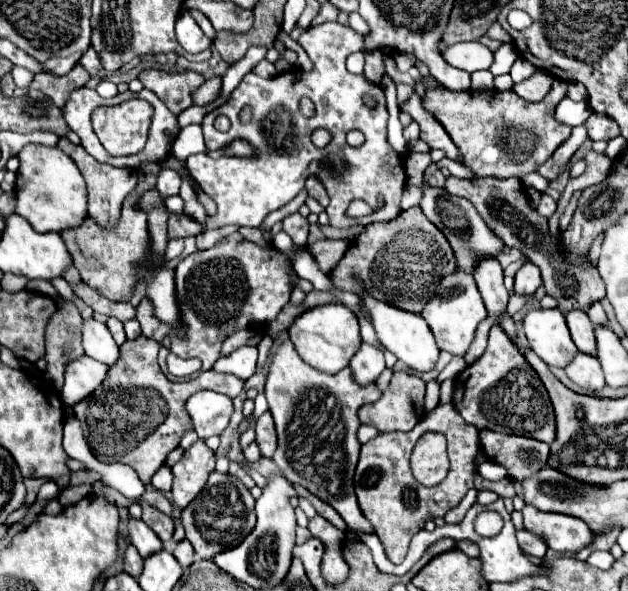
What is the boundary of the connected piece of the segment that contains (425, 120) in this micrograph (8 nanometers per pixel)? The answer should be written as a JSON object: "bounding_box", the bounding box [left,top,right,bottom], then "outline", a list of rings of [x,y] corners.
{"bounding_box":[402,93,462,163],"outline":[[[416,93],[412,95],[410,101],[406,101],[402,105],[402,109],[406,109],[412,115],[412,119],[420,125],[420,139],[424,139],[432,149],[442,149],[448,159],[452,159],[456,163],[462,163],[458,147],[452,143],[452,139],[442,129],[442,125],[432,115],[428,115],[426,109],[422,109],[422,101]]]}

